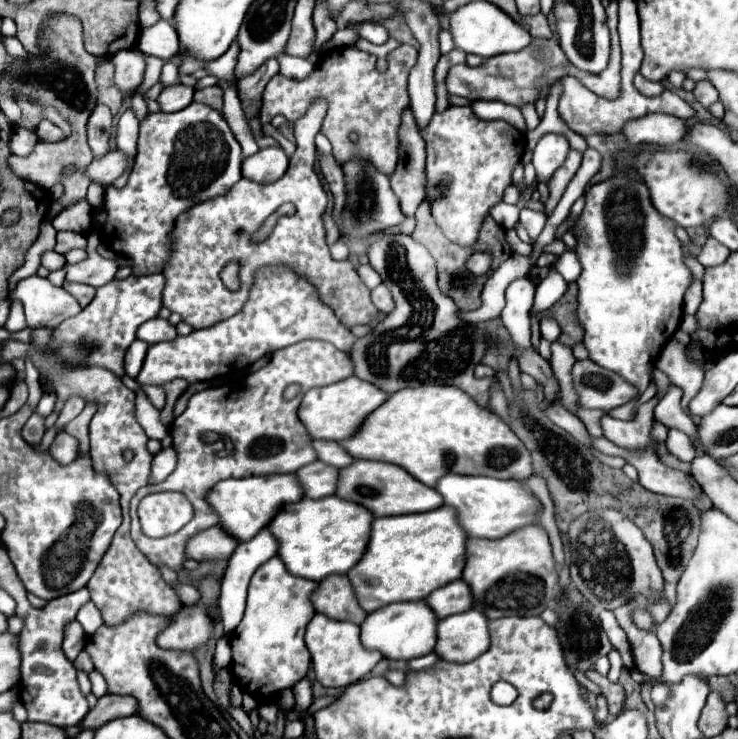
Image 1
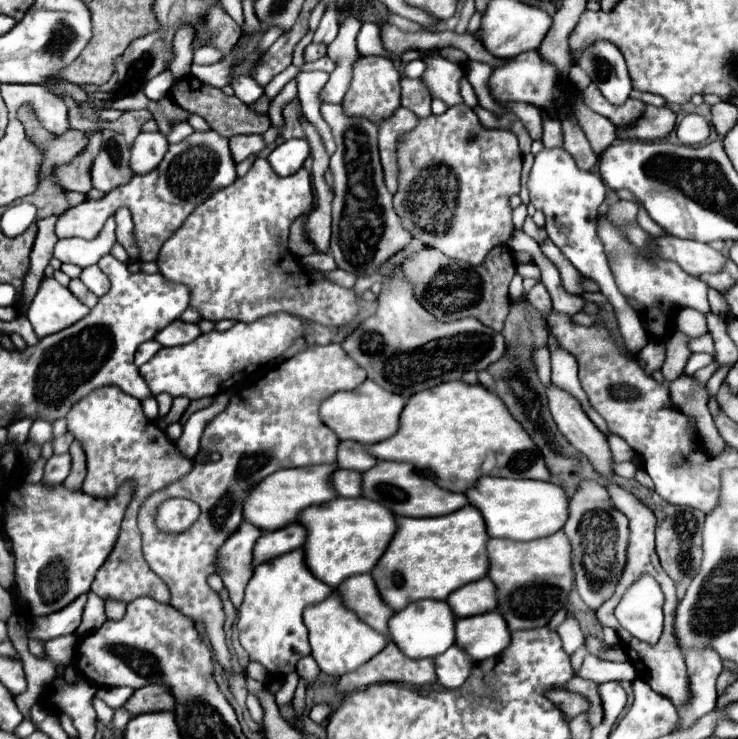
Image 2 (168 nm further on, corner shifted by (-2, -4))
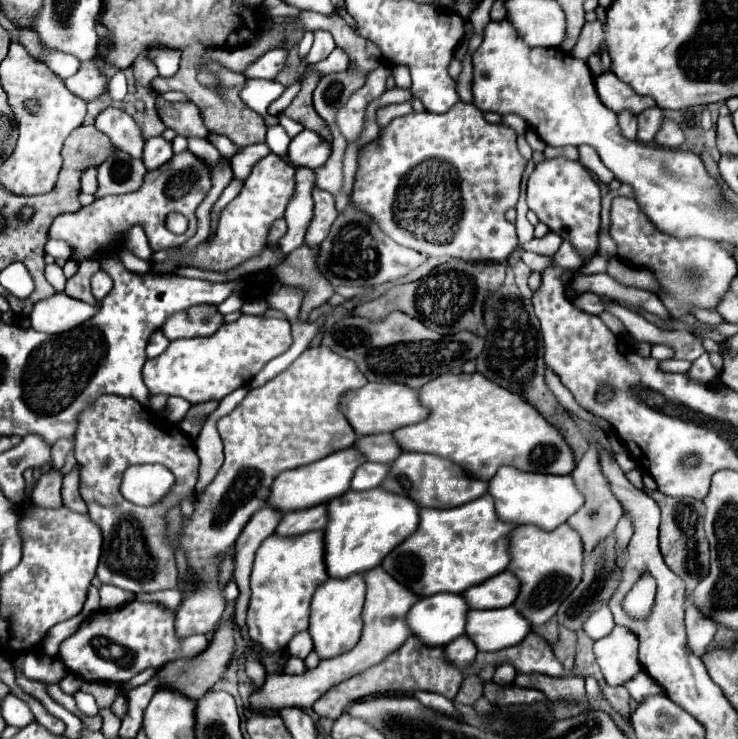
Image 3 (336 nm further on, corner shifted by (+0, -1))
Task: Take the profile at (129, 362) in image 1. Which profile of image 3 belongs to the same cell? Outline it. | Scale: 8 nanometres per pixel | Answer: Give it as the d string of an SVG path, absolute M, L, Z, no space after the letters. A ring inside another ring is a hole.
M158 331L158 333L154 333L152 337L150 337L150 341L148 341L148 347L146 347L146 357L148 359L152 359L152 357L158 357L166 347L168 347L168 339L164 337L164 333L162 331Z

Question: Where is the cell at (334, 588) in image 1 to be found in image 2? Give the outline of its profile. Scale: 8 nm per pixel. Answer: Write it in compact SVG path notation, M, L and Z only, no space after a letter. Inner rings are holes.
M370 574L350 576L348 580L344 580L344 582L338 586L338 590L342 592L344 604L346 604L348 608L352 608L370 628L374 628L376 632L380 632L382 636L386 636L386 640L390 640L390 636L388 636L388 620L390 620L390 616L394 614L394 610L380 598L380 592L378 592L378 588L376 588L376 582L374 582L374 578L372 578Z

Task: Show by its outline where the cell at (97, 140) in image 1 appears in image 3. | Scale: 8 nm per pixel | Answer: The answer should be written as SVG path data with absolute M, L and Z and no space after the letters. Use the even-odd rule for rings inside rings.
M114 147L110 157L98 167L98 191L94 197L136 191L142 185L144 175L146 167L142 165L140 159Z

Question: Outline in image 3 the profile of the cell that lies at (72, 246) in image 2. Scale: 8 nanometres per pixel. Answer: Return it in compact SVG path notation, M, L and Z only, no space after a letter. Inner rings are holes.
M50 239L46 243L46 253L50 253L54 259L74 259L74 249L66 243L66 241L56 241L56 239Z

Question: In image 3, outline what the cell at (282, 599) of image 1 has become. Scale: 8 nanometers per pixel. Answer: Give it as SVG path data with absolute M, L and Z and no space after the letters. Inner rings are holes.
M322 531L304 533L302 537L270 535L256 551L254 569L250 575L252 599L248 607L248 629L254 643L266 653L278 653L288 647L288 641L308 629L310 599L318 585L328 579L322 561Z

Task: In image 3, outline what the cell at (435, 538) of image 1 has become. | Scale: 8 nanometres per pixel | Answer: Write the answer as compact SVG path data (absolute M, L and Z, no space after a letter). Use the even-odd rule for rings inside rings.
M482 495L458 509L420 509L418 529L402 541L380 567L420 597L462 593L506 569L510 561L506 537L512 527L514 525L502 525L502 521L494 517L494 501L490 501L490 495Z

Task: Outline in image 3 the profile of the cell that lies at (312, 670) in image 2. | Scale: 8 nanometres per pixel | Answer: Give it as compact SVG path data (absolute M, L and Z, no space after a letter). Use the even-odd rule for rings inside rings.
M308 631L298 633L298 635L290 641L288 651L290 651L290 655L296 655L296 657L300 657L300 659L306 659L306 655L312 651L312 639L310 639Z

